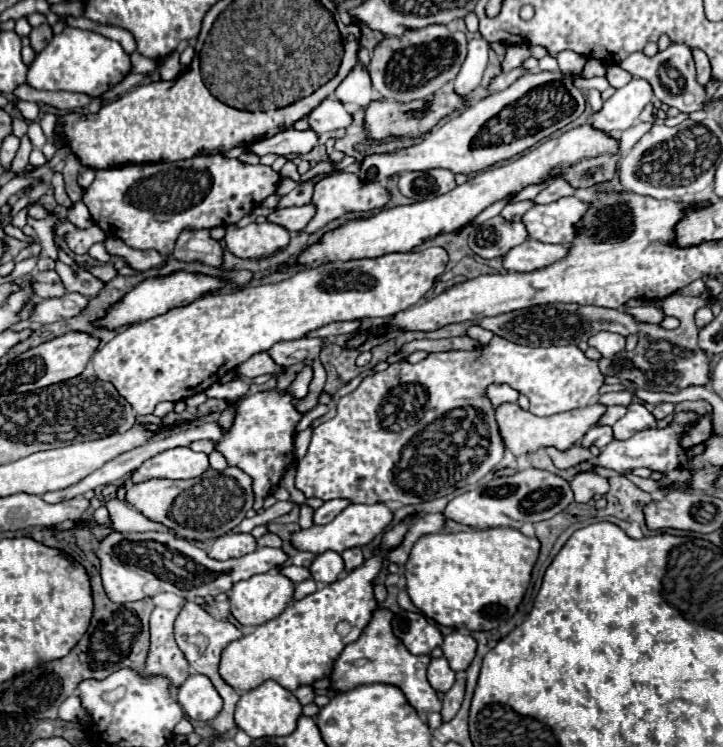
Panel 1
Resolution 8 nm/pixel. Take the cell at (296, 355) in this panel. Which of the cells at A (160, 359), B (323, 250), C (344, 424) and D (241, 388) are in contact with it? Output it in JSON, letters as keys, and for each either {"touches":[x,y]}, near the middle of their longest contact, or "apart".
{"A":{"touches":[286,340]},"B":"apart","C":"apart","D":"apart"}

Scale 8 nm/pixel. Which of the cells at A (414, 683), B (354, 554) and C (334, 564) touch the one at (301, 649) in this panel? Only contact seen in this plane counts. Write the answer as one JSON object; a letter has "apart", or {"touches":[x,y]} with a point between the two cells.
{"A":{"touches":[353,642]},"B":{"touches":[356,567]},"C":{"touches":[332,582]}}

